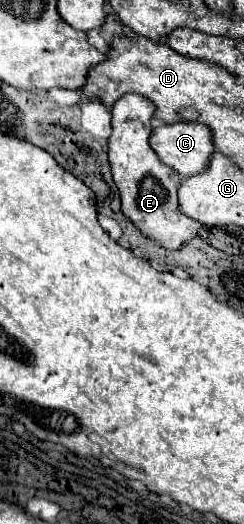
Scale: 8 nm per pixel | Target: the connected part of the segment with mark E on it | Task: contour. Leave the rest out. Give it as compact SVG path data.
M127 93L121 99L117 99L113 105L113 135L109 137L107 153L113 169L113 179L121 193L123 213L141 229L143 235L157 241L165 249L175 251L183 243L193 239L201 225L195 219L189 219L181 213L177 201L181 177L171 167L163 165L155 151L149 147L153 115L155 105L137 93Z

